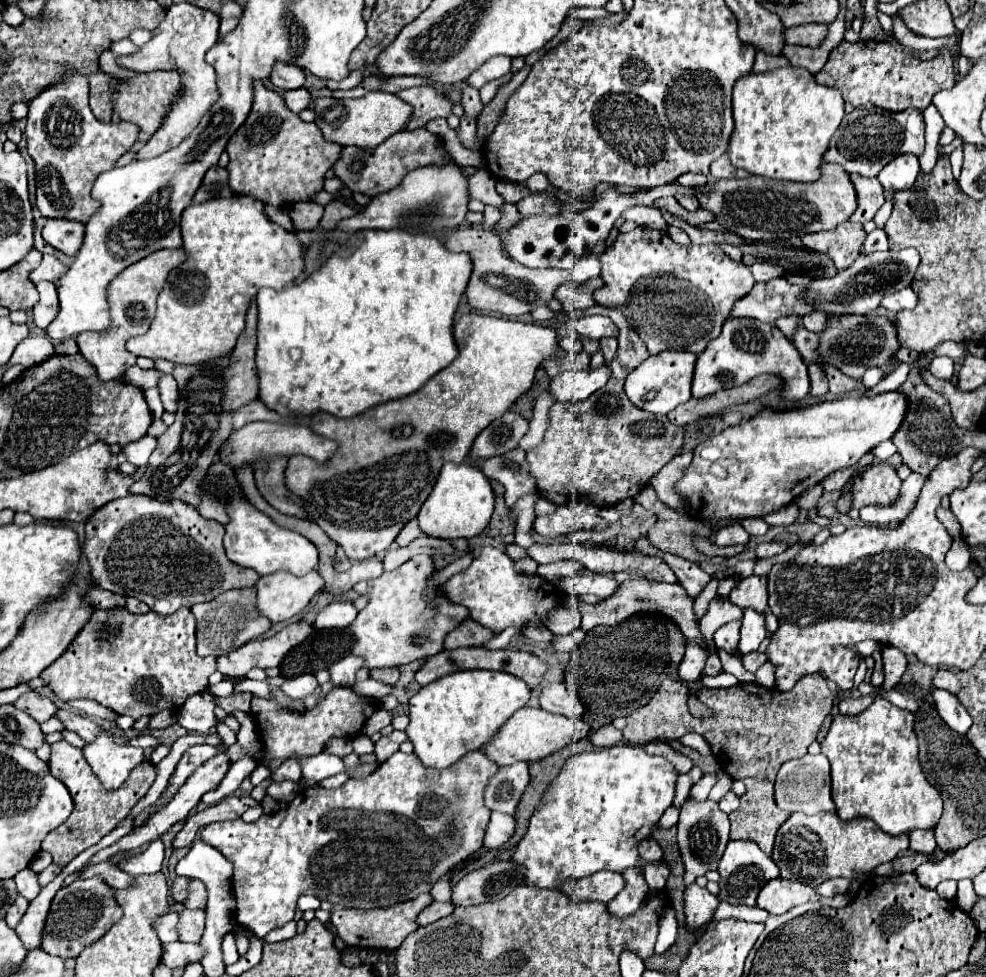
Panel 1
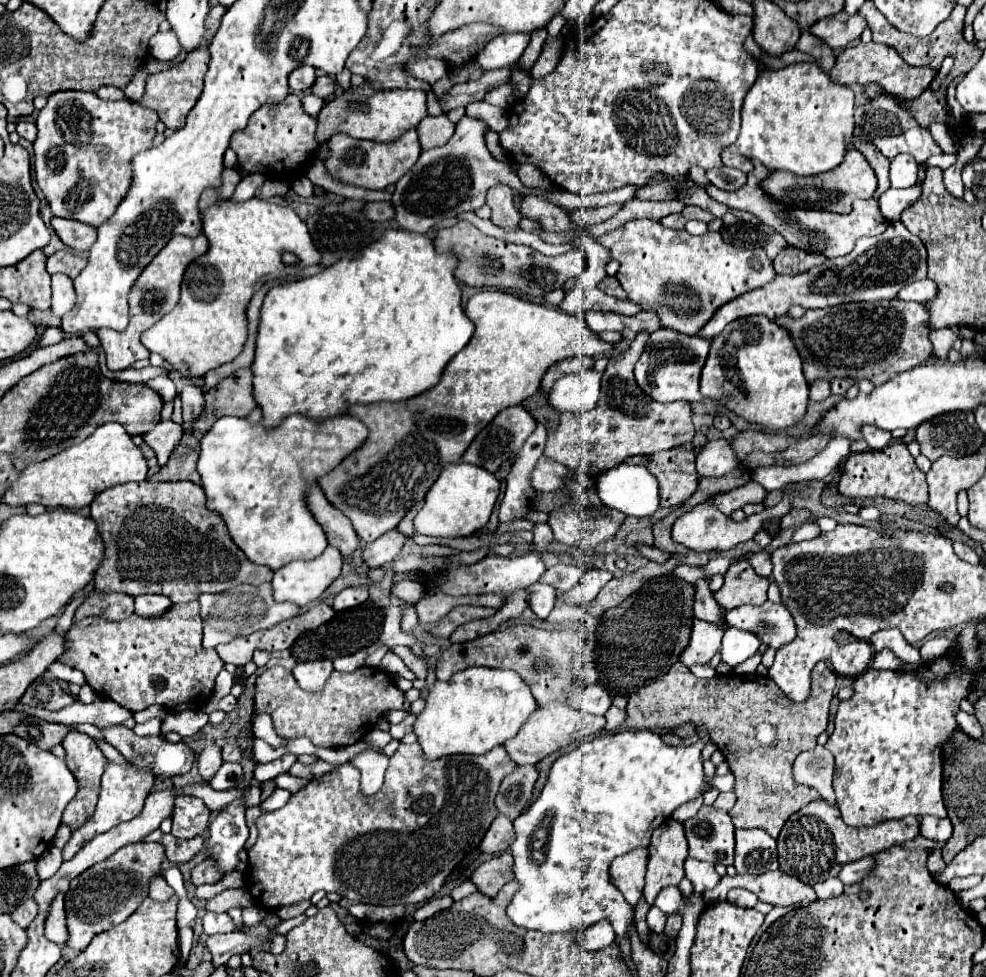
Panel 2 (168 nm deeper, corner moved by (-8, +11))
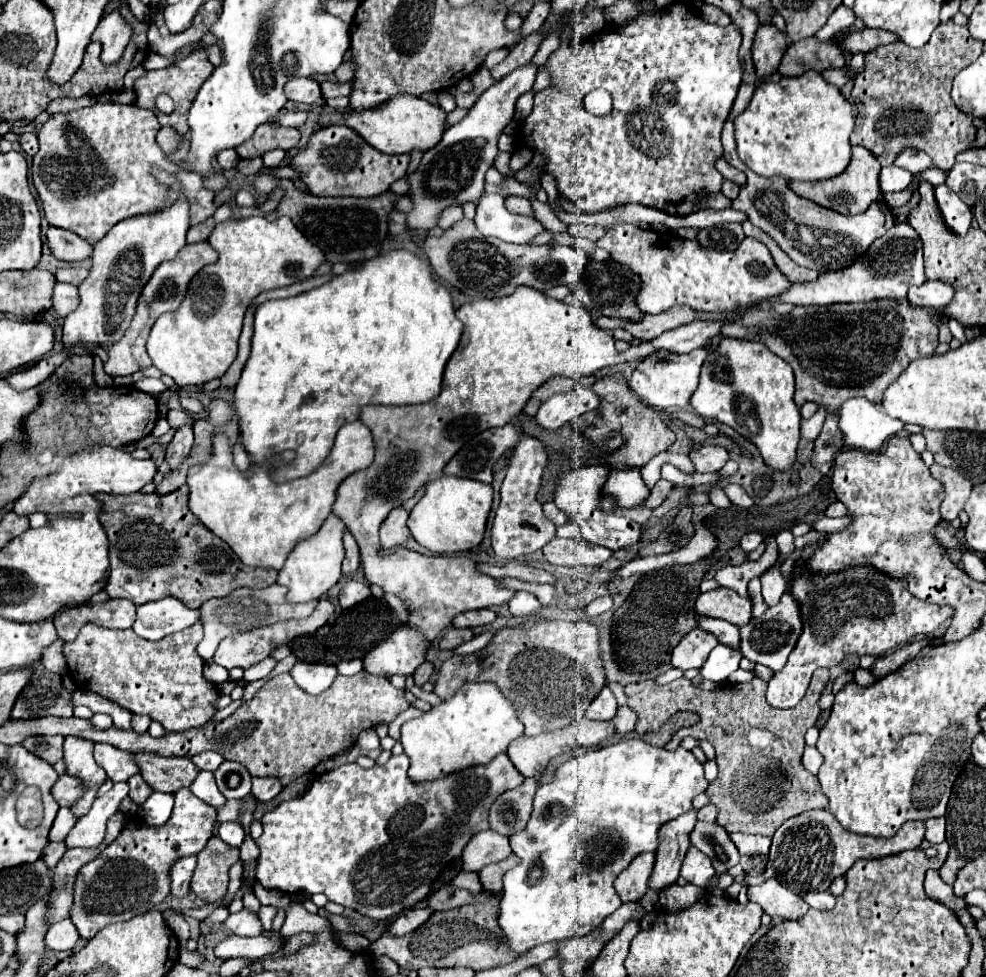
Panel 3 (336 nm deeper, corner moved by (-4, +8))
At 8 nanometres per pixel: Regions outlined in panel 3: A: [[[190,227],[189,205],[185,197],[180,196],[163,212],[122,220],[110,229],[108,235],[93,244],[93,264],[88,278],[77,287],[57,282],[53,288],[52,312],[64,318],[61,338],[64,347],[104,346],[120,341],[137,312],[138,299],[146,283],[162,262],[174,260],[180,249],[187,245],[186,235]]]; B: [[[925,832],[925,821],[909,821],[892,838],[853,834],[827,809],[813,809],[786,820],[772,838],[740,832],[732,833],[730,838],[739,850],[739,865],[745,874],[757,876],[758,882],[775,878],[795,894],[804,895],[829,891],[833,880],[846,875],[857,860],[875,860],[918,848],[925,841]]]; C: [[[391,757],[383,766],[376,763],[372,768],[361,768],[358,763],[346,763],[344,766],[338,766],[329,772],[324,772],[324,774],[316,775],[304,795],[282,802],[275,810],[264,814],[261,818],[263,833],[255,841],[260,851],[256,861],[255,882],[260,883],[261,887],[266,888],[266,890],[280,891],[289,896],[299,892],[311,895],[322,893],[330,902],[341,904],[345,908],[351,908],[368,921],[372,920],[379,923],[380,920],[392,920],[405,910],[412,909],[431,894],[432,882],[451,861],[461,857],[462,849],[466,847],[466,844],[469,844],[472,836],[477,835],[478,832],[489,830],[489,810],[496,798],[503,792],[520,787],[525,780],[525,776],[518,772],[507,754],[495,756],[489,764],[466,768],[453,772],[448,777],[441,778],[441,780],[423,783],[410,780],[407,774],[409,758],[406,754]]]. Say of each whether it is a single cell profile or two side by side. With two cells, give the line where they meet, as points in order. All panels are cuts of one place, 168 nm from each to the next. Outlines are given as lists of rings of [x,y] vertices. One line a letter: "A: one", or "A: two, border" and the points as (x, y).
A: two, border (77, 286), (79, 304), (64, 318)
B: two, border (772, 838), (765, 868), (756, 875)
C: one

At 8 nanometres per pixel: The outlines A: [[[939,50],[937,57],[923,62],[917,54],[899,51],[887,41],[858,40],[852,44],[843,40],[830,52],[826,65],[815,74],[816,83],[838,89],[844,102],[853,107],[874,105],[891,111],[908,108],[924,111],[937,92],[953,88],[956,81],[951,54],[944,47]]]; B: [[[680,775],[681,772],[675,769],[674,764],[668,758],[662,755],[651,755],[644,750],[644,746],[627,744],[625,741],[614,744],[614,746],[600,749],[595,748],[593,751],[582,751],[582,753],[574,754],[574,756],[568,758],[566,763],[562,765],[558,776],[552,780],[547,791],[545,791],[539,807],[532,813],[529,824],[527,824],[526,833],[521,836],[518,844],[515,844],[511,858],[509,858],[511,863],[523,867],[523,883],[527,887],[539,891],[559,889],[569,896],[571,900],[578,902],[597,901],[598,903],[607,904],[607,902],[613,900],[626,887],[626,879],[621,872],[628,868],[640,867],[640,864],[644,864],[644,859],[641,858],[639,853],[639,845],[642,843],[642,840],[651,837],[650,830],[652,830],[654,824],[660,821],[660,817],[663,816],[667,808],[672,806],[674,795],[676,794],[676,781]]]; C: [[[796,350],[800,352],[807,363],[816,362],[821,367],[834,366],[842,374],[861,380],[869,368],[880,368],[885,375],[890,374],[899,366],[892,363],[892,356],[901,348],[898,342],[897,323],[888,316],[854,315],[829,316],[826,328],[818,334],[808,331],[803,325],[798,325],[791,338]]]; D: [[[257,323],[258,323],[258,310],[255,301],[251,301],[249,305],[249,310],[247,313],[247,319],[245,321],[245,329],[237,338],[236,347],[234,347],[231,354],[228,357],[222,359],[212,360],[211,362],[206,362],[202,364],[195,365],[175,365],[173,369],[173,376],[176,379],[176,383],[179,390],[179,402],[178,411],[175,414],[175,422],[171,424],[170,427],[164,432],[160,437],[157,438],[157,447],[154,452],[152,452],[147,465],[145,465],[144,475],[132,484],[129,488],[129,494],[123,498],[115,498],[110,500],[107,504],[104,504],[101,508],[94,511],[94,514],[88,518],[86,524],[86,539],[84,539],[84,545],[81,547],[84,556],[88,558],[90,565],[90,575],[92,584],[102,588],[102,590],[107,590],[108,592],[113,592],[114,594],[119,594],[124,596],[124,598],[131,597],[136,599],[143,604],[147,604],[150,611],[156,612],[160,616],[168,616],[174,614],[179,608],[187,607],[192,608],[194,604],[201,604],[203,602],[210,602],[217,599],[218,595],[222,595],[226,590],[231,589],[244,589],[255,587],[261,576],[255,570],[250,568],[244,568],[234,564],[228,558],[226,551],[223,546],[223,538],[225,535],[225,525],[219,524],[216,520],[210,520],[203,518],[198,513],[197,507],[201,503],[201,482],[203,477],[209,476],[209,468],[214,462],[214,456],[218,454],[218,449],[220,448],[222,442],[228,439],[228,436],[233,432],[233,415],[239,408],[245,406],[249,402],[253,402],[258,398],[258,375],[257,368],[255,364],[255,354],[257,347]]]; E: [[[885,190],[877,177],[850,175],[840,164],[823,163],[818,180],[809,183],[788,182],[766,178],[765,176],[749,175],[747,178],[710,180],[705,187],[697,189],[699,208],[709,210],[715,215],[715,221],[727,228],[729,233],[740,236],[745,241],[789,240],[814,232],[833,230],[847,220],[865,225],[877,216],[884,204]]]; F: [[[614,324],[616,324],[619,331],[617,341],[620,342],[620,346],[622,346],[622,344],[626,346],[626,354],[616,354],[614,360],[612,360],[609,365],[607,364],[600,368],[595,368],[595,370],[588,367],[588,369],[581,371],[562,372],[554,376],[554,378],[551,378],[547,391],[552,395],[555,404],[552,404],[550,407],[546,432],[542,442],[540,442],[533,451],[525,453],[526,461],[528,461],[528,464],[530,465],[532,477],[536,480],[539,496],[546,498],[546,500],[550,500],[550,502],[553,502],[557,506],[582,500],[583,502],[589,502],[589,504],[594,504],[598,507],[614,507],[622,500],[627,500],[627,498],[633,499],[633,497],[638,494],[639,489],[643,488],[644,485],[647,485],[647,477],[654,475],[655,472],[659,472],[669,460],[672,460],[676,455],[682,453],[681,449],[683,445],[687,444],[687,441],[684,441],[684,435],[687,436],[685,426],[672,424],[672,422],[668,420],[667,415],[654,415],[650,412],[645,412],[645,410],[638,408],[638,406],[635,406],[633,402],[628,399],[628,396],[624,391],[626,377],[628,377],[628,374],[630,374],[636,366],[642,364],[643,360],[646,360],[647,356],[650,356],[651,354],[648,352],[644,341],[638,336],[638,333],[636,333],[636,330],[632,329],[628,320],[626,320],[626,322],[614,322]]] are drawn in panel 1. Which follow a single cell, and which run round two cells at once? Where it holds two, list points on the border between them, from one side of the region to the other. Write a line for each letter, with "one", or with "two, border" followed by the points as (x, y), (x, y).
A: one
B: two, border (620, 873), (617, 870), (600, 869), (577, 879), (568, 879), (558, 888)
C: two, border (818, 334), (816, 348), (818, 359), (816, 362)
D: two, border (129, 493), (150, 495), (160, 500), (181, 499), (196, 508)
E: two, border (851, 175), (850, 178), (855, 189), (857, 205), (849, 219)
F: two, border (609, 365), (609, 378), (603, 386), (586, 399), (579, 403), (555, 401)

